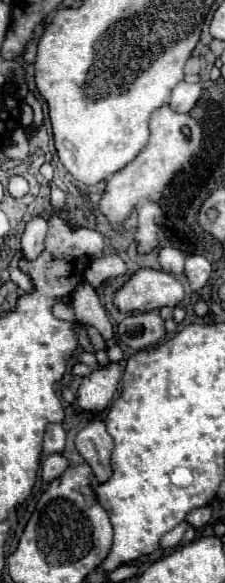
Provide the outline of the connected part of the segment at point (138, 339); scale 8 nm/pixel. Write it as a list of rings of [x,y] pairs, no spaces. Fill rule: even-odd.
[[[147,311],[147,313],[133,313],[127,315],[117,325],[117,337],[133,351],[147,349],[151,345],[157,345],[165,335],[163,319],[159,317],[159,311]]]

